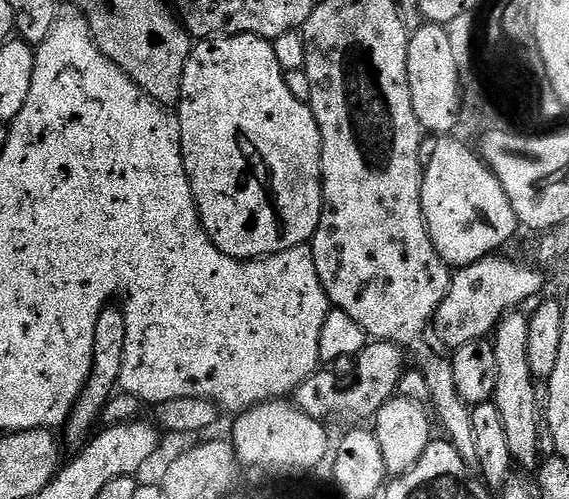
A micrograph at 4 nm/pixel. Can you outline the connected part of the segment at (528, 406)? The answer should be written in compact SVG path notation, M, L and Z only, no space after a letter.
M521 311L507 313L505 318L497 325L491 340L495 347L495 363L498 366L495 378L495 395L493 405L499 407L499 415L503 419L503 428L507 435L507 447L511 447L511 455L518 466L521 465L530 471L536 470L539 465L537 448L543 441L543 421L539 416L539 401L537 405L537 389L535 378L531 375L531 369L527 363L527 331L529 330L529 317Z

